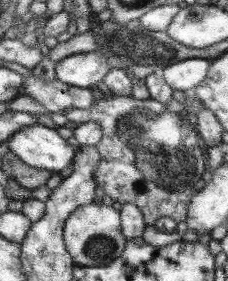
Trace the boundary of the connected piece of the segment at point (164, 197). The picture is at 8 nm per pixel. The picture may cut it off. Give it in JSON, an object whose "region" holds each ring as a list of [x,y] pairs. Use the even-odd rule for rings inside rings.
{"region":[[[104,96],[88,109],[69,109],[64,112],[67,121],[80,124],[93,121],[101,129],[101,138],[95,145],[99,155],[98,163],[94,170],[96,186],[105,192],[113,202],[120,205],[132,203],[140,209],[145,226],[153,226],[160,217],[171,218],[176,224],[186,221],[188,217],[188,199],[192,197],[192,185],[200,181],[200,175],[206,169],[204,151],[198,147],[198,135],[194,133],[192,125],[188,123],[186,115],[172,115],[170,123],[164,123],[166,113],[150,114],[144,109],[130,109],[131,96]]]}

